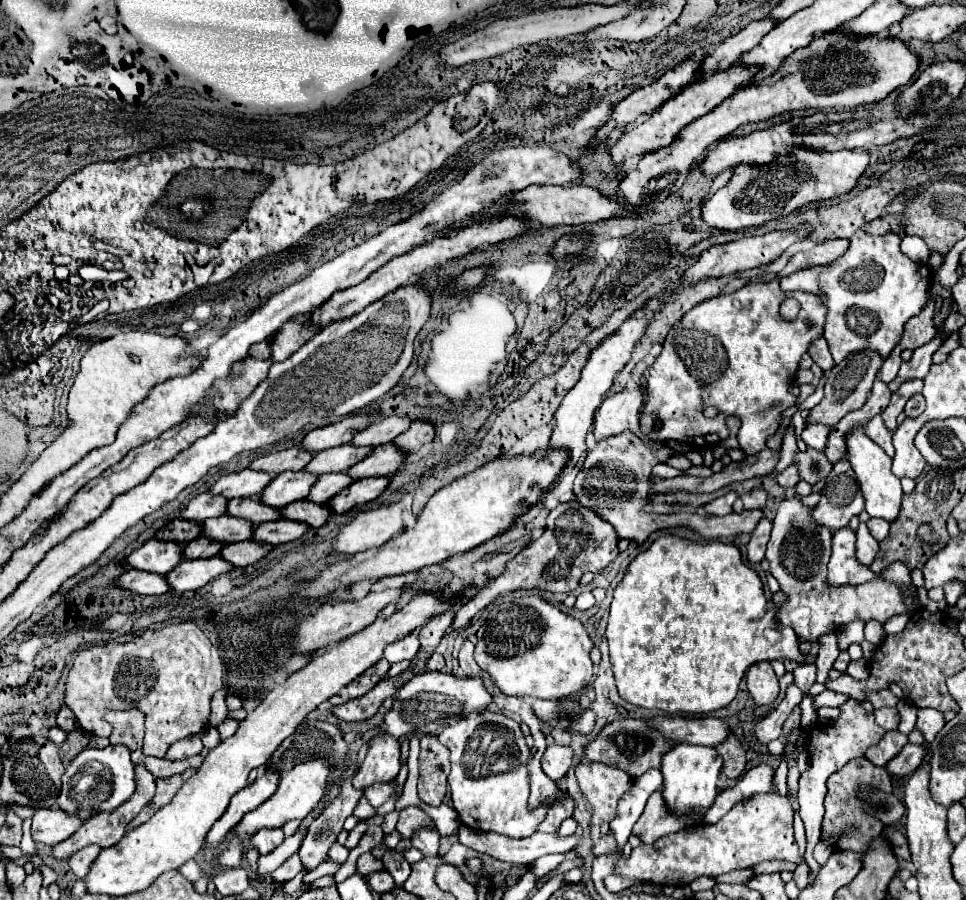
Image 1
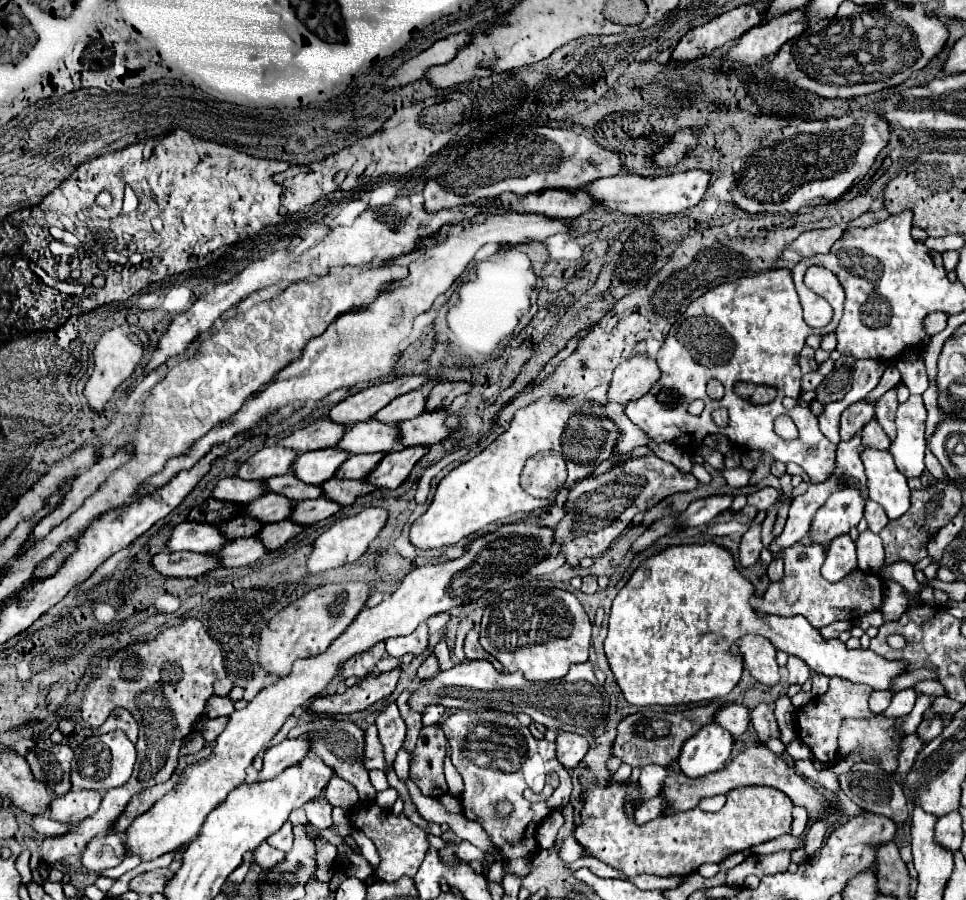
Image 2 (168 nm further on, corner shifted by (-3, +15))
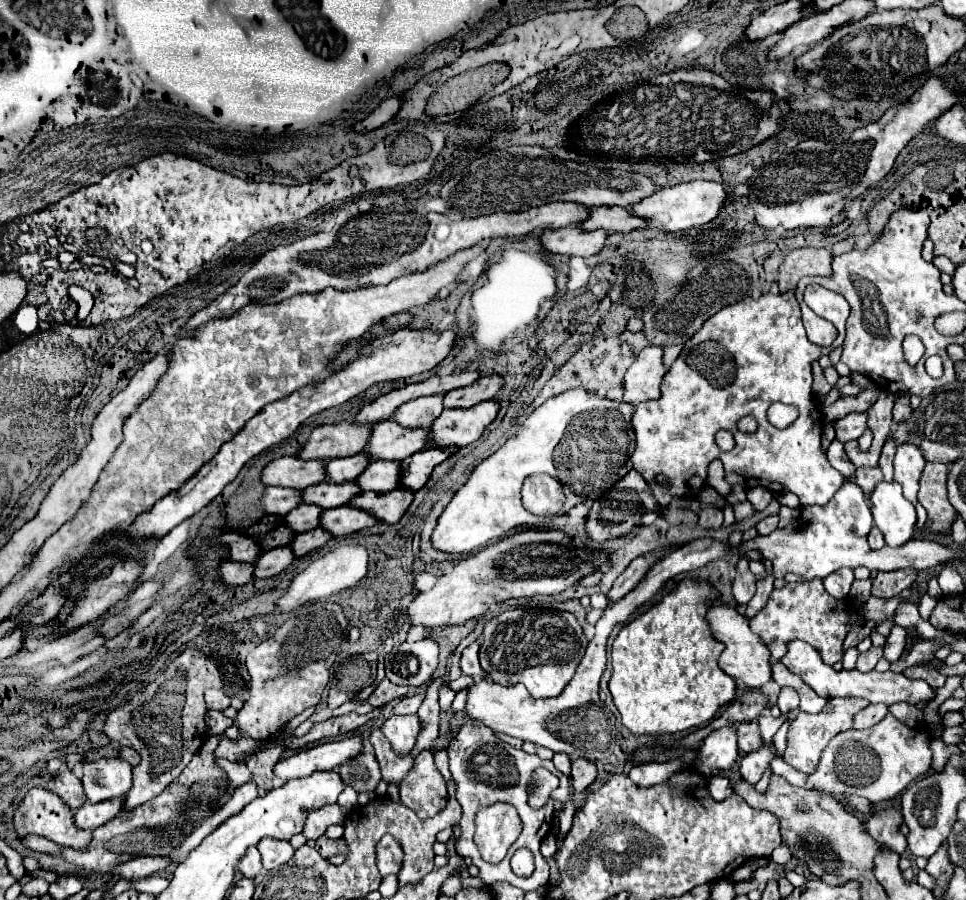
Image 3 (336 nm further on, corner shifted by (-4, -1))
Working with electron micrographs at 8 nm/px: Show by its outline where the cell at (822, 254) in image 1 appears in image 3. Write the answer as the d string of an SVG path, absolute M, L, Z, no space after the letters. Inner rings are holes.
M797 248L779 268L779 290L795 290L803 276L829 276L833 254L827 248Z

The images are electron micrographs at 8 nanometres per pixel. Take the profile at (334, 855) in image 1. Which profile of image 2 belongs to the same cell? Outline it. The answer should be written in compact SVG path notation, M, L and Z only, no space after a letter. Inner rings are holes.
M320 796L304 805L308 822L312 822L314 828L328 828L332 824L332 806L330 802Z

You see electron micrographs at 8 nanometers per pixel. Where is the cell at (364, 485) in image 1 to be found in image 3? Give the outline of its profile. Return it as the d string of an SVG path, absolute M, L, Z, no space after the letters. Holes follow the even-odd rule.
M427 448L423 452L415 452L415 456L409 456L401 462L401 480L399 488L417 492L425 482L429 480L433 468L441 464L445 458L449 458L457 448Z

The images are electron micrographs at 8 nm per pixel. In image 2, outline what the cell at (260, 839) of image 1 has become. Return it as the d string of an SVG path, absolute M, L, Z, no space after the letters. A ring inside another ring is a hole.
M286 822L278 832L274 832L272 836L268 836L266 840L270 846L282 850L282 852L288 852L292 848L292 824Z

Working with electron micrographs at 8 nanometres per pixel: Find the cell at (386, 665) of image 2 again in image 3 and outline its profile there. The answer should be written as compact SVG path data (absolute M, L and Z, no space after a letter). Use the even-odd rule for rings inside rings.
M385 678L385 680L381 680L381 684L377 686L377 690L369 696L369 704L371 704L373 708L377 708L377 706L383 706L383 704L387 704L387 702L391 702L391 700L405 698L407 694L409 694L409 688L407 688L407 686L395 686L395 684L391 684L391 682Z

